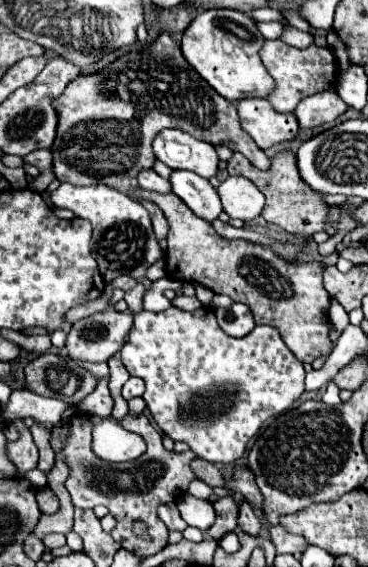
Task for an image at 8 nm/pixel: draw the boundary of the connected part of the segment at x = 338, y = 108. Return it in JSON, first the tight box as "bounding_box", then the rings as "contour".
{"bounding_box":[295,89,347,127],"contour":[[[335,89],[305,97],[297,109],[295,109],[295,117],[299,121],[301,127],[319,127],[323,123],[335,121],[339,115],[343,115],[347,111],[347,105],[341,101],[341,97],[335,93]]]}

